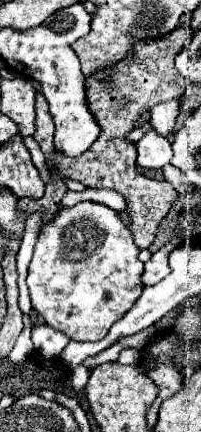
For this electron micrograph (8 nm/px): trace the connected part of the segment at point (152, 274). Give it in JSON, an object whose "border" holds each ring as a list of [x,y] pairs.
{"border":[[[176,237],[174,241],[170,241],[168,245],[164,245],[160,251],[156,251],[152,255],[152,259],[146,263],[146,269],[144,269],[144,275],[142,275],[142,281],[144,285],[156,285],[158,281],[162,281],[168,273],[170,273],[170,267],[166,263],[166,257],[170,255],[170,251],[180,243],[182,239]]]}

